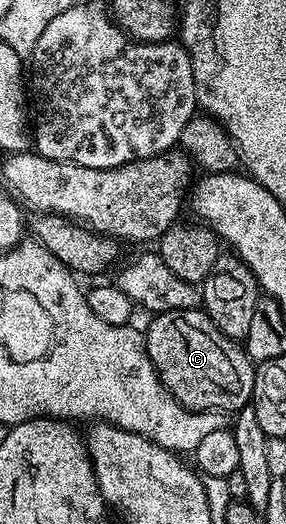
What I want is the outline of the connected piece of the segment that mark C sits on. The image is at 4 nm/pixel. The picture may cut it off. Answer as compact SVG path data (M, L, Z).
M203 309L193 311L161 311L145 328L147 351L160 381L183 407L191 411L235 413L252 402L255 393L256 364L236 340L230 339L217 327Z

